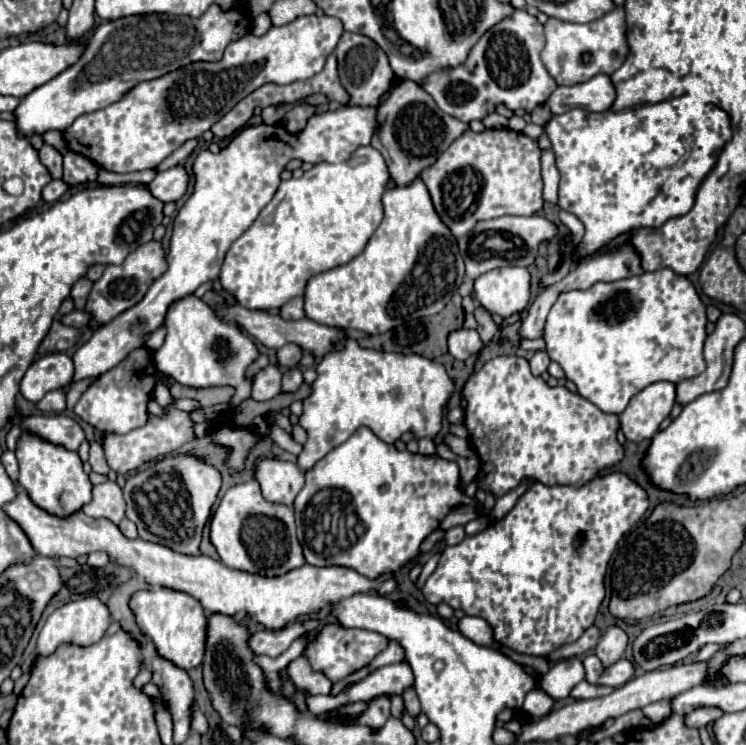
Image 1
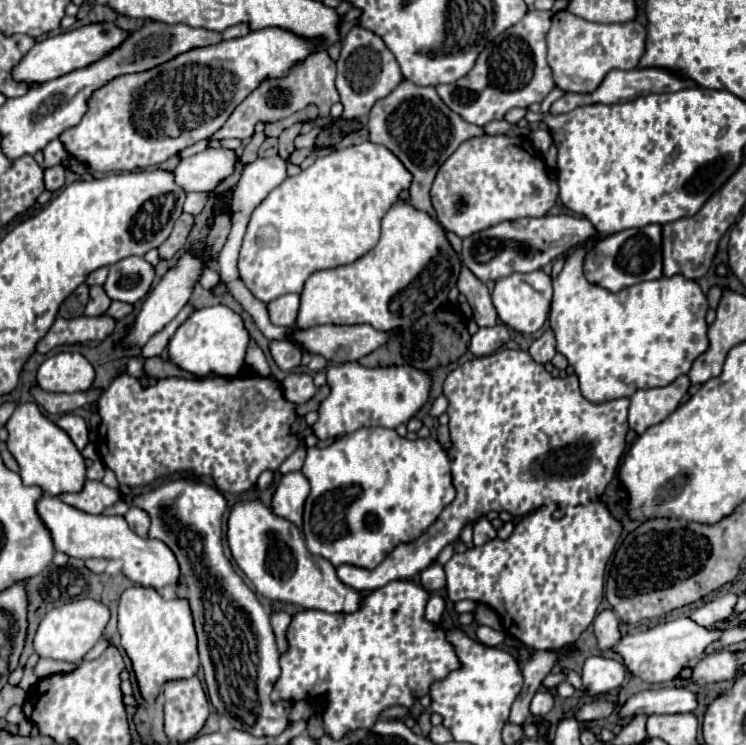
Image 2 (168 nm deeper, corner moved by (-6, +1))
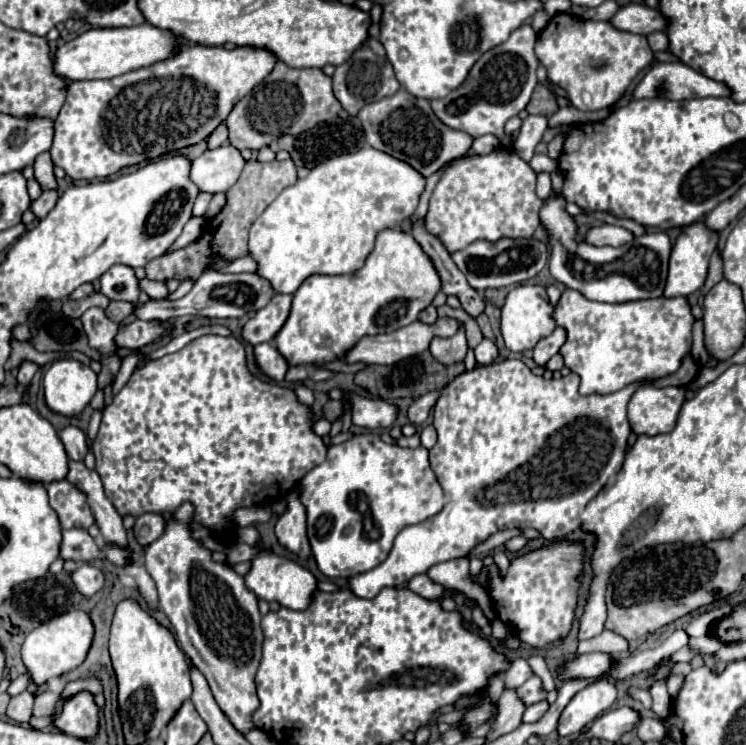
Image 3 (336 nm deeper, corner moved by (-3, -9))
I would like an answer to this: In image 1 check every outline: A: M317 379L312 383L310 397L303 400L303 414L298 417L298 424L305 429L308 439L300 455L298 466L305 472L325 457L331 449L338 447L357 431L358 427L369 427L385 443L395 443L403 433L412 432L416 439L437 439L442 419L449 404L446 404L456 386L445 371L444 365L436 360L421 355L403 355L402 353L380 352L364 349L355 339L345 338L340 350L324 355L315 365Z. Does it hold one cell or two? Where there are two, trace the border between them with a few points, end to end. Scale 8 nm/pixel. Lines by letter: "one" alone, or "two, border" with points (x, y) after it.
A: one

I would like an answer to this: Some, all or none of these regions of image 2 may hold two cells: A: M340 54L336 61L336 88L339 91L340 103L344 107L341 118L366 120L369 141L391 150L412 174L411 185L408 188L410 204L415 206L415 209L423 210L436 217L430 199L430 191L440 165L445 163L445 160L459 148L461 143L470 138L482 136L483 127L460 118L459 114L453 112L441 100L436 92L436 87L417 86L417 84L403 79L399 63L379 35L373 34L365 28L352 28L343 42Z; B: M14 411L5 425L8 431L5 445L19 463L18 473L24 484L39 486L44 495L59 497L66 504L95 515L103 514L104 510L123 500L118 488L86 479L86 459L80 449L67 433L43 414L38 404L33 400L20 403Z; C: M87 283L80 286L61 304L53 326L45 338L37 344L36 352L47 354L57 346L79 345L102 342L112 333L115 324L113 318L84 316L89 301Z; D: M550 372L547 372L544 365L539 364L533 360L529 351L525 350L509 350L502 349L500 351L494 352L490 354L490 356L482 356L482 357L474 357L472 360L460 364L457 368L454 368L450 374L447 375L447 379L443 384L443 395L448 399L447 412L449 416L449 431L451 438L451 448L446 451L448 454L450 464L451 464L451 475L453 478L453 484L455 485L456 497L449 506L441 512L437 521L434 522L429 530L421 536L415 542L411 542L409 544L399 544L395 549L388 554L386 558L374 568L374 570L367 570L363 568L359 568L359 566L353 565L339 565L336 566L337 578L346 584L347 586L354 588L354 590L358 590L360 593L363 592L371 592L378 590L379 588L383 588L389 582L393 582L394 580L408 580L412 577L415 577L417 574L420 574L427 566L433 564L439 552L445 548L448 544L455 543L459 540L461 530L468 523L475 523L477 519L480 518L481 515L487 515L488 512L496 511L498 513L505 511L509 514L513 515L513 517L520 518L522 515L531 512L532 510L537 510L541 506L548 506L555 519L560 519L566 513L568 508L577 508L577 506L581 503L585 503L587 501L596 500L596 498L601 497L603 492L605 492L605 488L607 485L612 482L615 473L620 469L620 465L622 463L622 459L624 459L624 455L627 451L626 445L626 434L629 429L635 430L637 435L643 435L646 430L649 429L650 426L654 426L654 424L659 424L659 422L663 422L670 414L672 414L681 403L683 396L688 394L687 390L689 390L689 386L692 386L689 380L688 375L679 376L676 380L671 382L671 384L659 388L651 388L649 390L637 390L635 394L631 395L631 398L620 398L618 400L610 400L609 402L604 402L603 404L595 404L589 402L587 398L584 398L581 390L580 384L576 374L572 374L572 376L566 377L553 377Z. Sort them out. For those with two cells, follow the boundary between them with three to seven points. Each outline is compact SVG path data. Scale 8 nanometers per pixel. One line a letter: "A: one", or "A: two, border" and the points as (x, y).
A: two, border (404, 79), (370, 109), (366, 120)
B: two, border (86, 479), (84, 485), (78, 491), (61, 493), (57, 496)
C: two, border (58, 316), (61, 315), (65, 318), (83, 316)
D: two, border (630, 399), (627, 407), (627, 424), (630, 428)

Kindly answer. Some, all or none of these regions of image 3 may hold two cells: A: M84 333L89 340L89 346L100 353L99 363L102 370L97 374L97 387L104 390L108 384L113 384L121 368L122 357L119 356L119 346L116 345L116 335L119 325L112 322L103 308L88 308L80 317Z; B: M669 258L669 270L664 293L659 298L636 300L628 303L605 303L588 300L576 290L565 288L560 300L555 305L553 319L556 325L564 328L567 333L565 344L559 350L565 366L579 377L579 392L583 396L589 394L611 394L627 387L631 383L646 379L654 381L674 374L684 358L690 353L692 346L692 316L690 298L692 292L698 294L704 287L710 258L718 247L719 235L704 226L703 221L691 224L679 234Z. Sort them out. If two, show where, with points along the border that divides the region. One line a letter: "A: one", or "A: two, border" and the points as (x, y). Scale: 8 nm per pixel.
A: one
B: two, border (663, 295), (666, 297), (686, 296), (689, 298)

